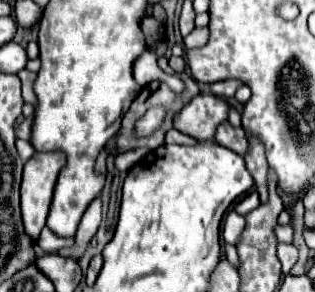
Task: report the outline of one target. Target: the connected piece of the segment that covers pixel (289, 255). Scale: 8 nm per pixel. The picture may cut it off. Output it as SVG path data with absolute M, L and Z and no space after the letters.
M277 244L277 258L283 264L283 274L289 274L289 270L293 268L293 264L297 262L297 248L291 244Z

